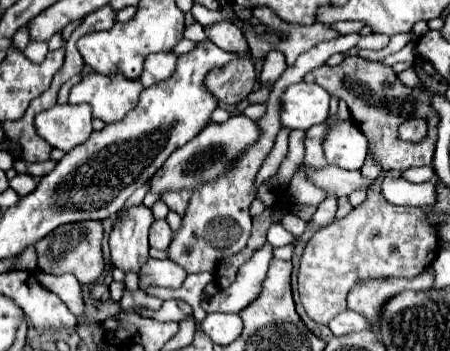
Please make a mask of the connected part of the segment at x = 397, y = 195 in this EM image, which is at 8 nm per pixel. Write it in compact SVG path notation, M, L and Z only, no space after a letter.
M384 179L384 197L394 205L430 205L434 203L434 183L408 183L406 179Z

